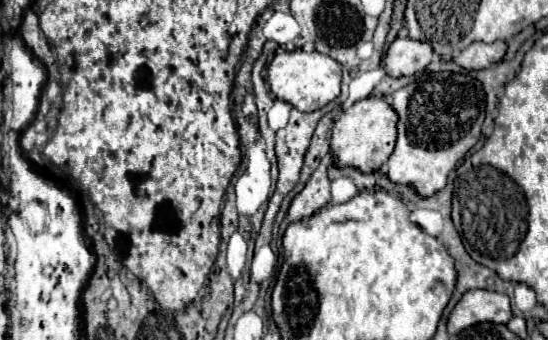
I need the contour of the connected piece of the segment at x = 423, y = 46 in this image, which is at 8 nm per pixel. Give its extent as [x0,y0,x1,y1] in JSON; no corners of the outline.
[383,37,433,77]

